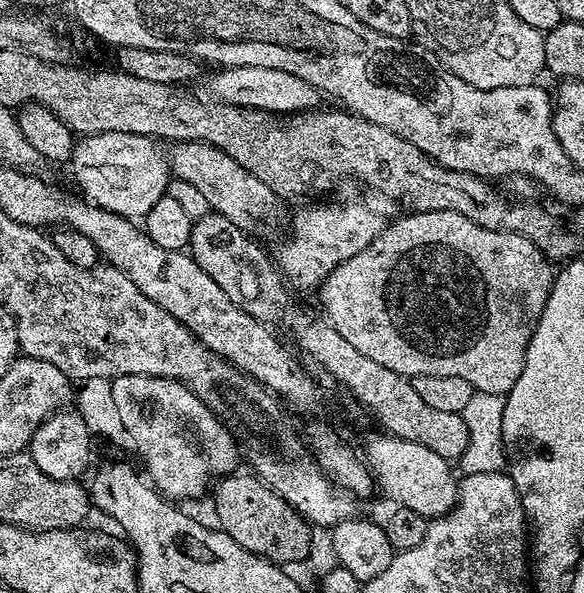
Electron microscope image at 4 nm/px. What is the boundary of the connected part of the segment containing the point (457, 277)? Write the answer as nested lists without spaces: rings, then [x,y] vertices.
[[[416,211],[403,216],[403,219],[396,220],[391,227],[390,224],[383,226],[382,232],[363,251],[356,253],[356,257],[339,263],[335,271],[322,280],[320,294],[322,294],[322,307],[326,310],[325,318],[336,329],[336,333],[340,333],[340,337],[344,337],[348,345],[352,345],[352,349],[360,349],[364,357],[372,357],[372,361],[384,365],[384,369],[392,369],[397,375],[464,377],[464,381],[468,381],[468,385],[472,385],[475,391],[506,396],[512,385],[516,385],[524,369],[526,350],[532,341],[532,333],[544,313],[544,305],[554,284],[556,271],[555,268],[550,268],[553,267],[551,260],[547,259],[544,252],[522,232],[509,229],[501,231],[484,229],[455,211]]]

